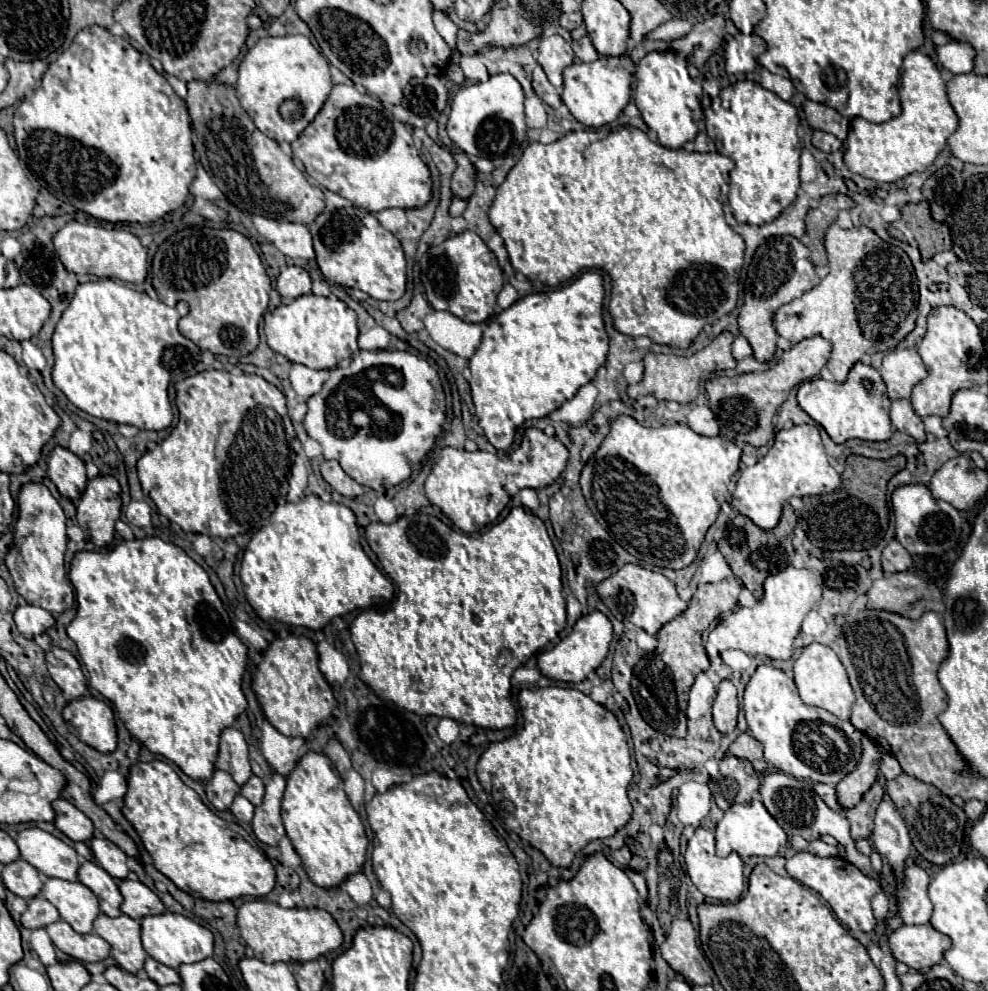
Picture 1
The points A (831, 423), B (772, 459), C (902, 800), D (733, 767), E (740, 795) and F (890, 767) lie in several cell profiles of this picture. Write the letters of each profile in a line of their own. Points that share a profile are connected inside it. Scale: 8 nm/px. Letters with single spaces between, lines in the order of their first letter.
A
B
C
D E
F

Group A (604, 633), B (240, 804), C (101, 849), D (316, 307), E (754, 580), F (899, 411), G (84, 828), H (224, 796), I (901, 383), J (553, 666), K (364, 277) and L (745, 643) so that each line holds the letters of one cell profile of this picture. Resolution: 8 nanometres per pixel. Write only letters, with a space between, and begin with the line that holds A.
A J
B
C
D
E
F
G
H
I
K
L

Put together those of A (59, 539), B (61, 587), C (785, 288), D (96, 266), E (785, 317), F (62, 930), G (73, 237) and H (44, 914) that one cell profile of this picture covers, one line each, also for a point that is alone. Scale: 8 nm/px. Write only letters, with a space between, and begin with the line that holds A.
A B
C
D G
E
F
H

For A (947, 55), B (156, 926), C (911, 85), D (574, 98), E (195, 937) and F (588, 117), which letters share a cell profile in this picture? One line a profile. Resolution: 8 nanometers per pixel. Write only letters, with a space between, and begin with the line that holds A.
A
B E
C
D F

